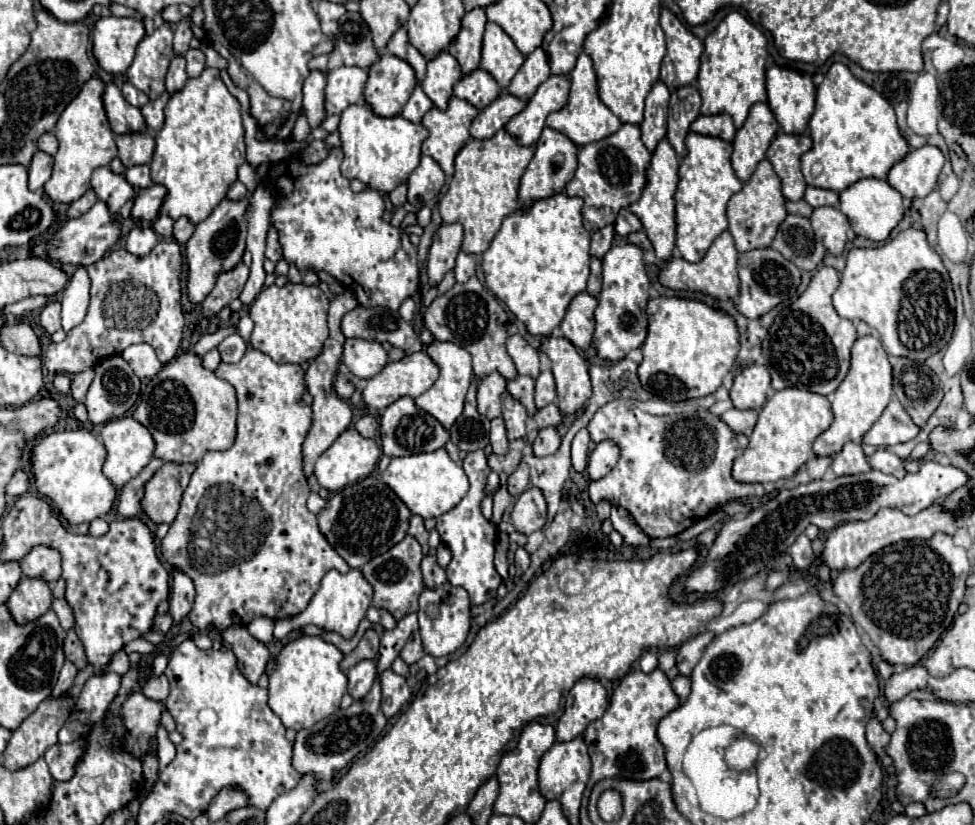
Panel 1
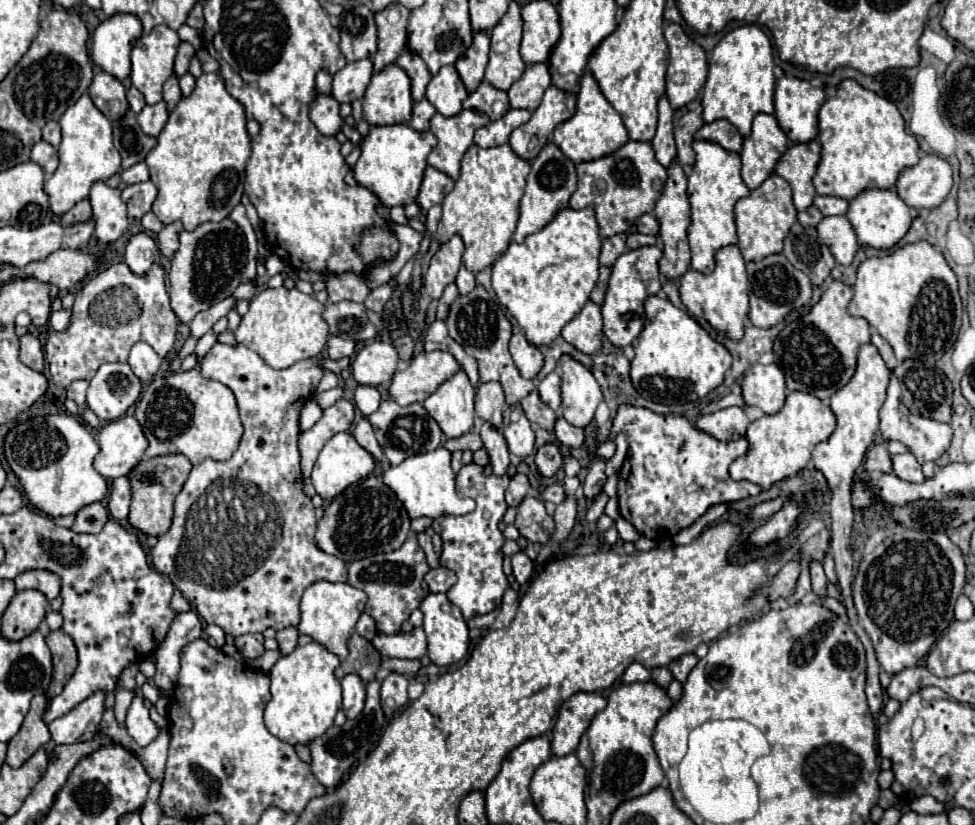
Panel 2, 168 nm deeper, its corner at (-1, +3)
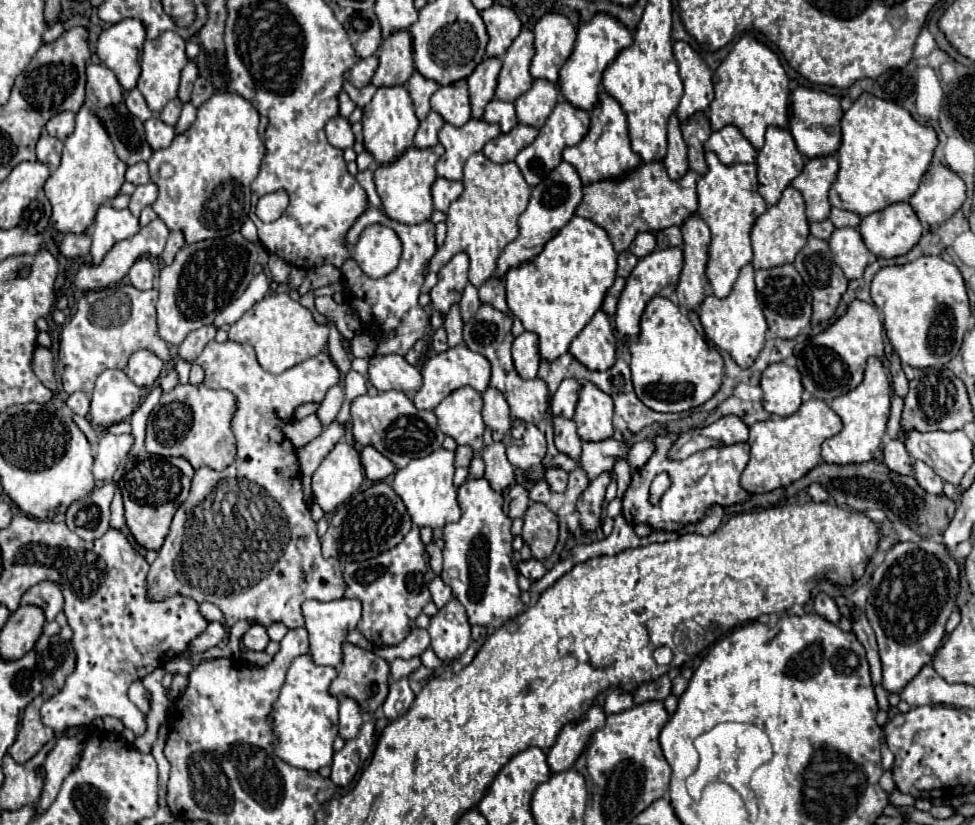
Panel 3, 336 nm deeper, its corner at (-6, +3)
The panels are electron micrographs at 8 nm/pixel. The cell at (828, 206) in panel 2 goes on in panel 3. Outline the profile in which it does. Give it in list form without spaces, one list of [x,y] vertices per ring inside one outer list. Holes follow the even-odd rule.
[[[831,208],[829,220],[835,224],[835,228],[841,228],[841,226],[853,226],[853,228],[857,228],[859,222],[861,222],[861,216],[855,214],[855,212],[849,212],[849,210]]]

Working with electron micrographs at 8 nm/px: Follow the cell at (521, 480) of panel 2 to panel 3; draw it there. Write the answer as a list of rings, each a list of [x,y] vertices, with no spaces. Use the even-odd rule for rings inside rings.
[[[513,484],[507,494],[505,494],[505,504],[503,504],[503,510],[509,518],[521,518],[525,514],[525,510],[529,508],[529,490],[521,484]]]

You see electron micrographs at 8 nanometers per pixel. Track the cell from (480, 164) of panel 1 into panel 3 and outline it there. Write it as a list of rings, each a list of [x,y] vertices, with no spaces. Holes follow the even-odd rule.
[[[477,152],[473,154],[467,162],[465,162],[465,174],[463,174],[463,194],[449,206],[447,212],[447,238],[445,244],[437,250],[437,254],[431,258],[429,262],[429,272],[437,274],[457,252],[467,252],[471,266],[469,266],[469,282],[475,286],[481,286],[485,280],[489,280],[497,268],[497,260],[503,254],[505,246],[517,238],[517,218],[525,212],[527,204],[529,204],[529,196],[531,196],[531,186],[525,182],[519,166],[515,162],[505,162],[505,164],[497,164],[491,162],[485,154]]]

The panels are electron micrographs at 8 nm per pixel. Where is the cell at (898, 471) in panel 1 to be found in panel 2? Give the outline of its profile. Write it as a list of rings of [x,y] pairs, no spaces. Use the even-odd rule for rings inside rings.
[[[910,452],[892,456],[892,462],[894,462],[894,472],[896,472],[896,476],[900,480],[906,480],[906,482],[924,482],[922,468],[920,468],[918,460]]]

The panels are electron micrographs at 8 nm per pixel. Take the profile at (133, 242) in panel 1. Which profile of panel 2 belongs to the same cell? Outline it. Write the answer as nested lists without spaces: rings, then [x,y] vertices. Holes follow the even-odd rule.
[[[140,232],[140,234],[134,234],[128,240],[126,254],[124,254],[124,264],[136,276],[140,276],[140,274],[146,274],[150,270],[150,266],[156,260],[156,254],[158,254],[158,248],[156,248],[154,238],[144,234],[144,232]]]

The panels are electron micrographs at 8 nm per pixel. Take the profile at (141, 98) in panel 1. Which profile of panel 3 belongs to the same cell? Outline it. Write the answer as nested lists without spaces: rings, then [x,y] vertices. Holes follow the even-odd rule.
[[[137,88],[129,90],[129,94],[127,94],[127,98],[125,98],[125,104],[127,104],[129,112],[131,112],[133,116],[141,118],[143,122],[145,122],[145,120],[149,120],[149,118],[153,116],[153,112],[149,110],[149,106],[147,106],[147,102],[145,102],[143,94],[141,94]]]

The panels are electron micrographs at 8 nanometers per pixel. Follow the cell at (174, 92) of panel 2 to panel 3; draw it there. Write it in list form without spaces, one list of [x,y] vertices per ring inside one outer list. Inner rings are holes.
[[[173,98],[159,114],[159,118],[169,124],[169,126],[175,126],[177,120],[179,120],[179,114],[181,114],[181,100],[179,98]]]

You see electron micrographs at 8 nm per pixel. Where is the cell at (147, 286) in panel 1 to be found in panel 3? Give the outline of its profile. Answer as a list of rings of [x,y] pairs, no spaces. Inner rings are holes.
[[[117,284],[103,290],[91,290],[77,302],[77,312],[63,326],[59,340],[57,370],[61,372],[63,390],[91,394],[95,378],[107,368],[125,368],[135,350],[153,350],[161,360],[169,360],[169,344],[159,336],[157,324],[157,288],[137,290],[131,284]]]

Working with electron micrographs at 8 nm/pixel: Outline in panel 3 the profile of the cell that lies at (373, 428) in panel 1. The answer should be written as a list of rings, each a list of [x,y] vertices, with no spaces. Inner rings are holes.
[[[363,446],[361,448],[361,460],[363,460],[365,476],[373,482],[383,480],[397,470],[397,466],[389,458],[385,458],[381,452],[377,452],[373,446]]]

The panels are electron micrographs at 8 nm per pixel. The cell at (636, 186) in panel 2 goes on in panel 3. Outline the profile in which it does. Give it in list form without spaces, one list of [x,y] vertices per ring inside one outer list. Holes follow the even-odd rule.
[[[641,162],[619,178],[607,178],[583,186],[583,200],[577,214],[605,228],[613,248],[621,252],[629,248],[639,232],[657,232],[667,226],[681,226],[683,220],[697,210],[695,182],[697,172],[693,170],[687,170],[679,180],[671,180],[663,162]]]

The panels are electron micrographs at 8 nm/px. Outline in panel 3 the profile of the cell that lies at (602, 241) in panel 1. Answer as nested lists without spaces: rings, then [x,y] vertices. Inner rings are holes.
[[[625,250],[625,252],[619,252],[619,258],[617,258],[617,276],[623,276],[623,278],[627,278],[629,276],[629,272],[633,270],[633,266],[637,264],[637,256],[633,256],[629,250]]]

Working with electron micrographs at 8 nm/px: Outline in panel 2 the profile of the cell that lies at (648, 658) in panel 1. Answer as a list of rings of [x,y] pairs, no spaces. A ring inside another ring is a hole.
[[[634,662],[632,666],[626,668],[624,676],[620,678],[620,684],[624,684],[624,682],[648,682],[648,680],[650,680],[650,670],[644,668],[642,664]]]

